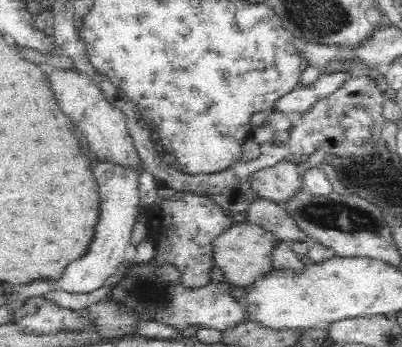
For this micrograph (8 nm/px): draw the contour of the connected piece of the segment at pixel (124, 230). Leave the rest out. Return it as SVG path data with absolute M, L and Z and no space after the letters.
M93 160L91 169L99 183L99 195L101 195L101 219L97 225L97 233L93 239L93 245L89 247L89 253L69 263L69 267L63 272L63 277L56 281L59 289L79 295L79 293L93 293L101 289L117 271L121 264L131 256L131 243L129 241L135 219L137 219L140 194L138 193L138 178L143 169L131 171L111 162Z

